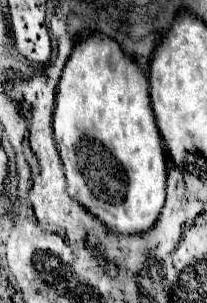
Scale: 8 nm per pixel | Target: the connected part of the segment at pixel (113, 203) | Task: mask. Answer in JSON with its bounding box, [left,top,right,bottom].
[54,35,166,235]

